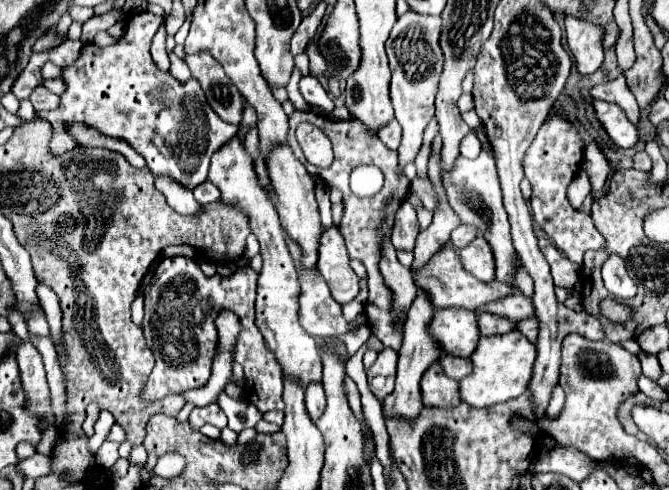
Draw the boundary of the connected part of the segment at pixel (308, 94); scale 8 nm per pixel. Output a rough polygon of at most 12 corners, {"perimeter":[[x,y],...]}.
{"perimeter":[[303,76],[299,90],[311,106],[333,110],[333,100],[313,76]]}

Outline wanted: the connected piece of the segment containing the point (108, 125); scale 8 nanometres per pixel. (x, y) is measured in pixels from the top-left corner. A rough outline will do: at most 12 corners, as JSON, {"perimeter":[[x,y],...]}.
{"perimeter":[[141,10],[65,70],[53,156],[81,122],[129,142],[153,176],[189,190],[239,126],[179,84],[149,48]]}

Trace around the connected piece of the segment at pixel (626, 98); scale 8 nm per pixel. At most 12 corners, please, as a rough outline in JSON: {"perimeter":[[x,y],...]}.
{"perimeter":[[625,78],[591,86],[597,100],[615,102],[635,126],[639,106],[627,90]]}

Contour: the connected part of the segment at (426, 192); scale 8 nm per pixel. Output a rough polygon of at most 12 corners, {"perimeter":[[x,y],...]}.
{"perimeter":[[415,178],[411,192],[415,192],[427,210],[435,212],[437,194],[427,178]]}

